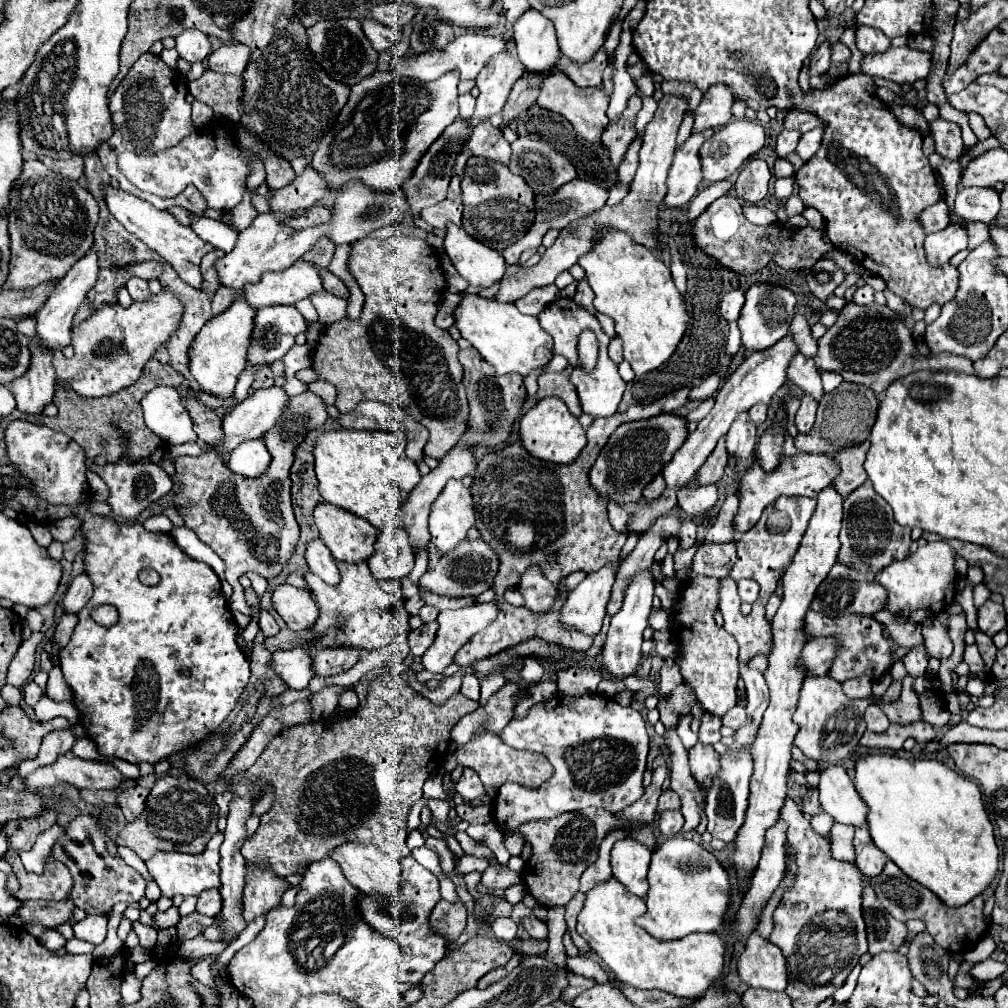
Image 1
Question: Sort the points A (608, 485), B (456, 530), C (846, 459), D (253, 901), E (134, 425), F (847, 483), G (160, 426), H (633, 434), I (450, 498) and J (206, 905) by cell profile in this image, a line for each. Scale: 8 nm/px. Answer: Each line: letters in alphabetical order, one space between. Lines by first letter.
A H
B I
C F
D
E
G
J

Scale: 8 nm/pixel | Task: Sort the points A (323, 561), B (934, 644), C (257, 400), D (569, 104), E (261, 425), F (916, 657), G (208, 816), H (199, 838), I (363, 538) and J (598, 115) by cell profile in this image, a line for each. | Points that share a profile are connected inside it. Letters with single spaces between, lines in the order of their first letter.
A
B
C E
D J
F
G H
I

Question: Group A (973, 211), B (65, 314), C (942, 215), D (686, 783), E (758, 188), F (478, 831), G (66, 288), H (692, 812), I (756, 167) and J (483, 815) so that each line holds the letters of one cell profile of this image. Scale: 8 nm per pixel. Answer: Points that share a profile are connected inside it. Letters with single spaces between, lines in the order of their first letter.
A
B G
C
D H
E I
F
J

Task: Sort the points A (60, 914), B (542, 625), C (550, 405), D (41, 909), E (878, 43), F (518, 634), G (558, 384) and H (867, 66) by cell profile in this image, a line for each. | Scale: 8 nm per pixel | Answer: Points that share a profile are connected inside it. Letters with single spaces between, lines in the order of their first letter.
A D
B F
C
E
G
H

